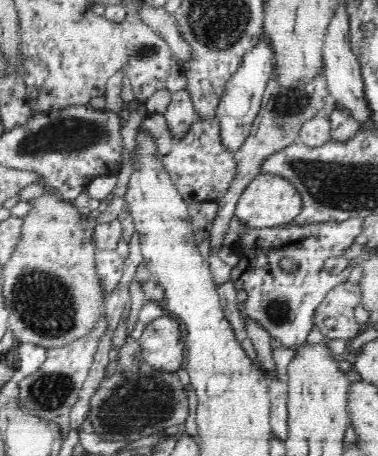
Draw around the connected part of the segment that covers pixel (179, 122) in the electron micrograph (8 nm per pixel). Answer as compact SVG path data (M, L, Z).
M186 89L172 91L170 105L163 116L174 140L182 139L198 117L189 91Z

